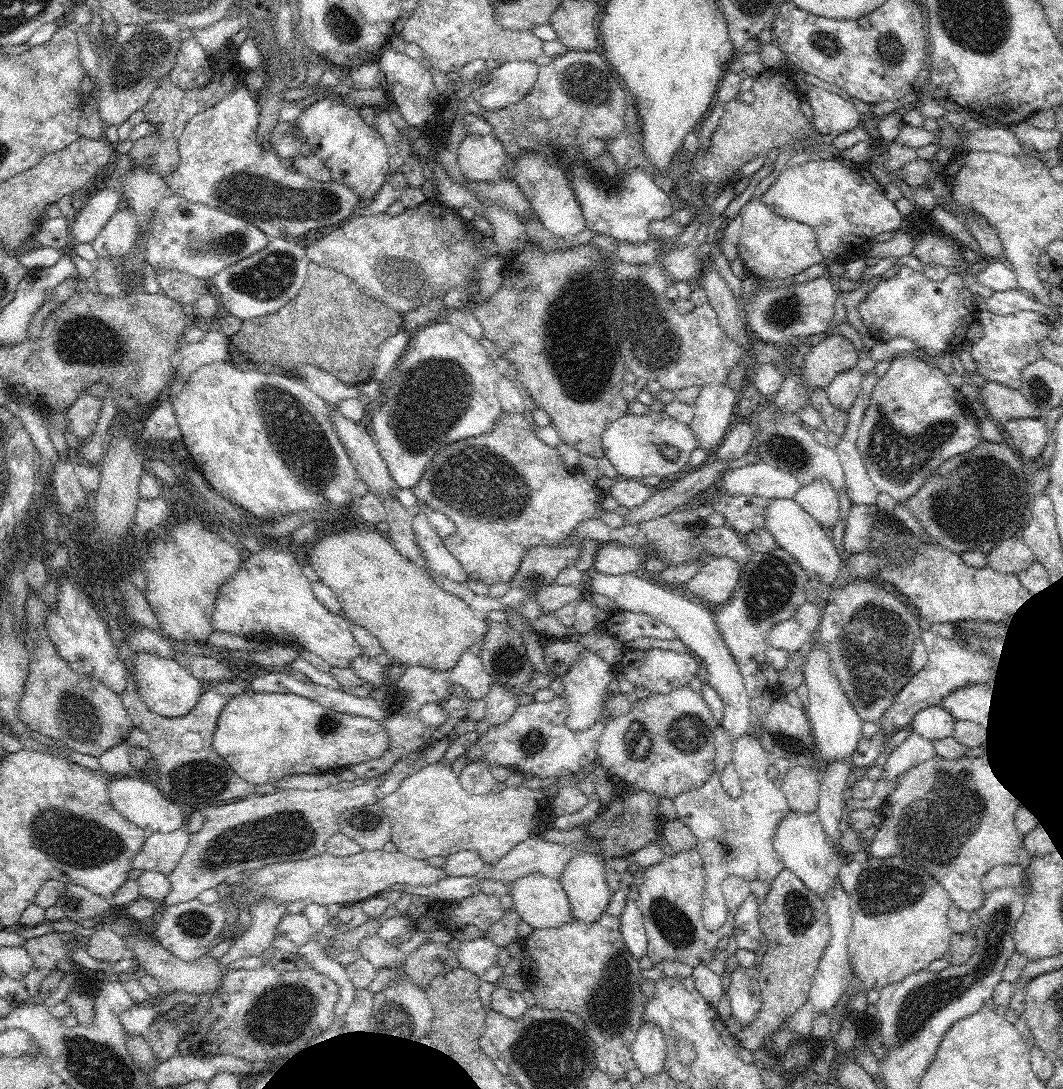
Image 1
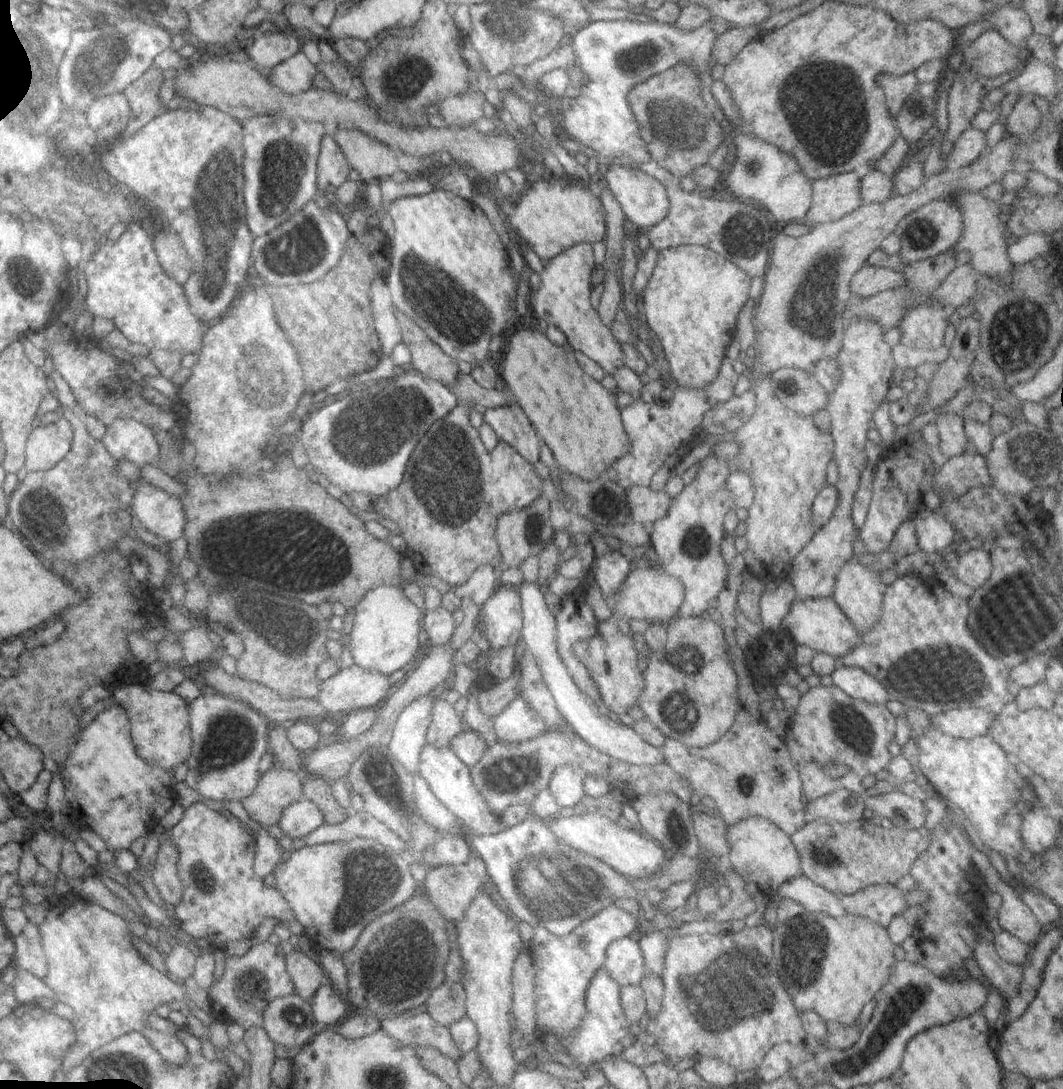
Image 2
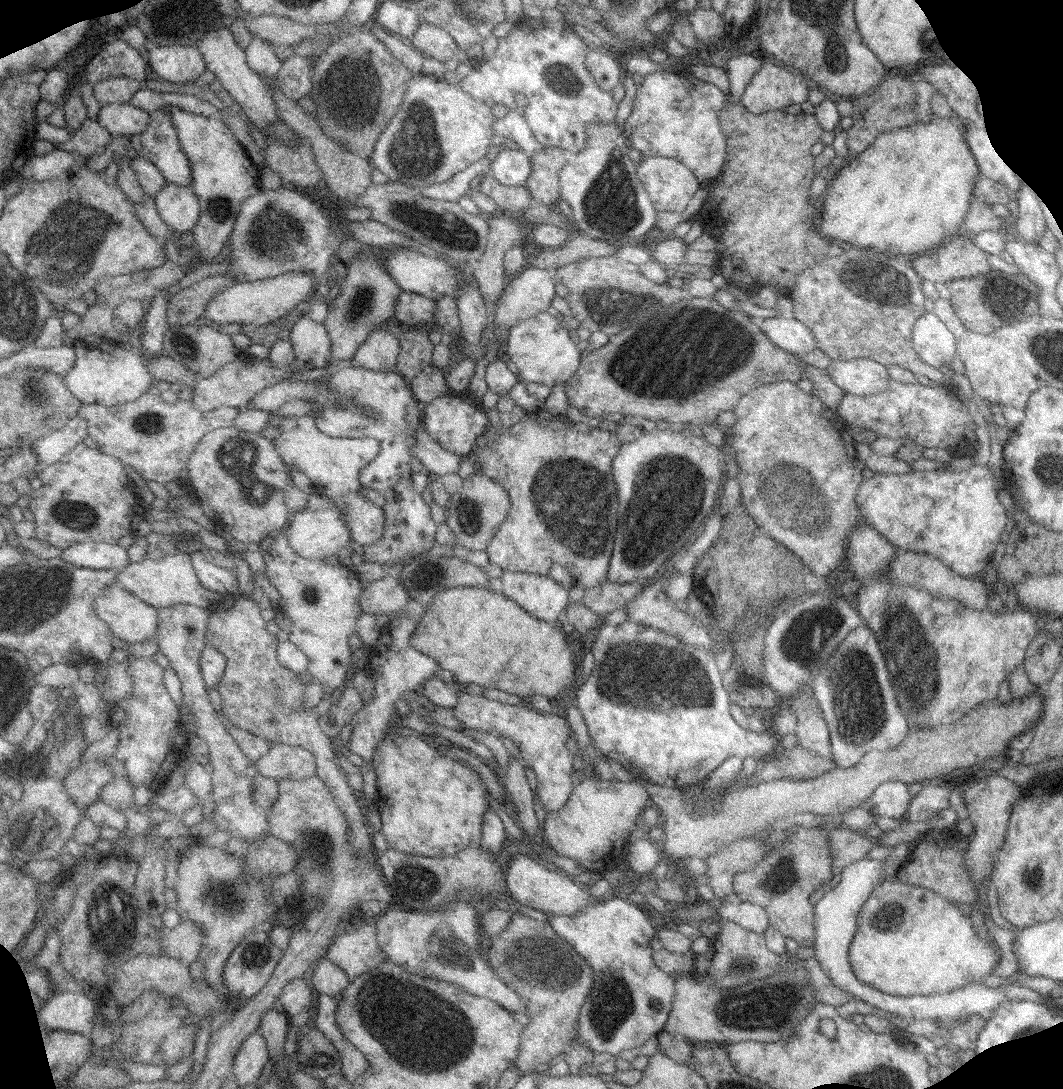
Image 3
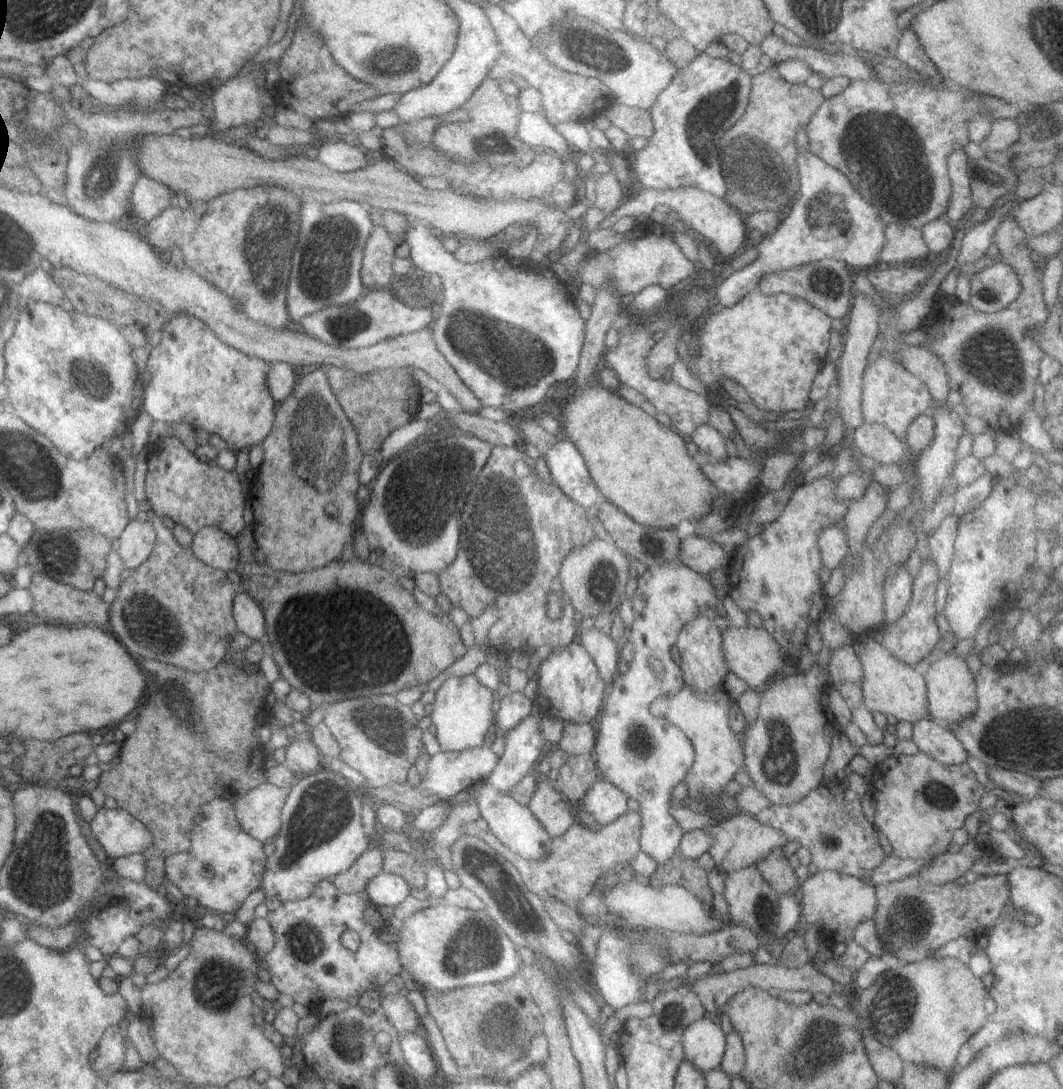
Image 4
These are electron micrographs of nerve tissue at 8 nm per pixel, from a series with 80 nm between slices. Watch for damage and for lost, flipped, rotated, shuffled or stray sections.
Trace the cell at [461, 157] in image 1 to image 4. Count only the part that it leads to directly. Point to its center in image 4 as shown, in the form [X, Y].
[214, 548]

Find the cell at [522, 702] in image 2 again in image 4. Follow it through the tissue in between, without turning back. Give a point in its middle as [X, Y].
[605, 803]

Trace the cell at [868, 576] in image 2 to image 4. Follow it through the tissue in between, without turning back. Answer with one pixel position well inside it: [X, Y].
[952, 696]

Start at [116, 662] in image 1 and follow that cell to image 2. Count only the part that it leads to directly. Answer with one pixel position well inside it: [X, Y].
[613, 56]

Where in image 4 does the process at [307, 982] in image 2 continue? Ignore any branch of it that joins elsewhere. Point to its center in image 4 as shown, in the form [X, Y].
[404, 1015]

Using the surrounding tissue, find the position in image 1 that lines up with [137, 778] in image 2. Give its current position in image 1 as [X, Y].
[829, 228]

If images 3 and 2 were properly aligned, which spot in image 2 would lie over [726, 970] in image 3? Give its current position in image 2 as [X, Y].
[521, 29]

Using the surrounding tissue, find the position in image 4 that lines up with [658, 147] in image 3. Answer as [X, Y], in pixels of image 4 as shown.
[249, 847]

